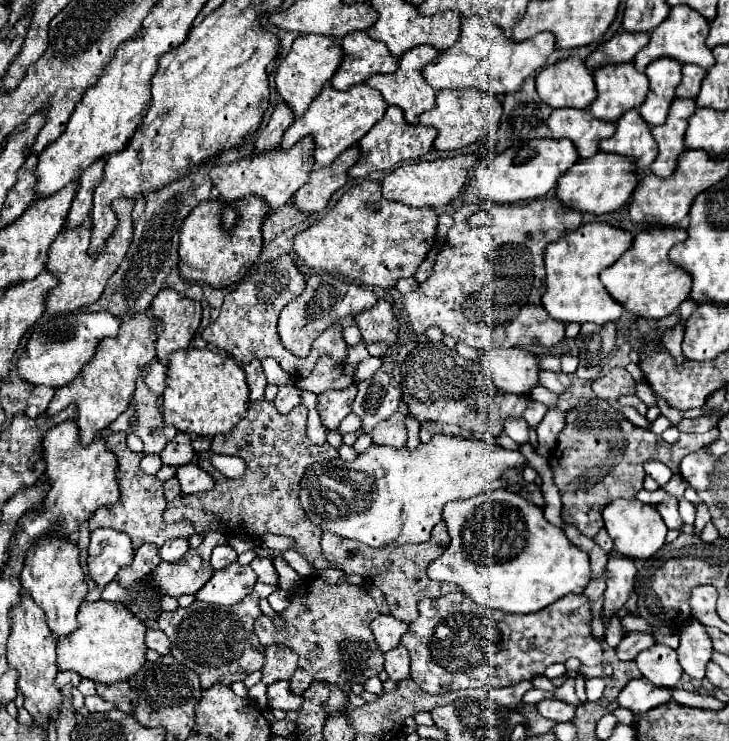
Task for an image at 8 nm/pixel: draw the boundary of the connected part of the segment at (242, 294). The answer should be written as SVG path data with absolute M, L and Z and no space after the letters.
M282 255L266 265L260 265L256 269L256 273L246 279L244 283L240 283L236 289L232 289L226 297L224 297L224 305L220 309L220 315L214 323L210 323L204 331L202 331L202 339L218 349L224 349L226 353L230 353L240 365L250 363L252 359L266 359L266 357L274 357L278 361L278 365L290 373L292 377L308 377L316 365L316 361L322 355L328 355L330 359L334 359L338 365L344 363L346 355L348 355L348 345L342 339L342 327L340 325L332 325L330 329L326 329L318 339L316 345L312 345L312 351L308 357L298 359L296 355L292 355L278 337L278 329L276 329L276 321L280 311L292 301L296 299L306 287L306 281L302 277L302 273L298 271L298 267L294 265L290 255Z

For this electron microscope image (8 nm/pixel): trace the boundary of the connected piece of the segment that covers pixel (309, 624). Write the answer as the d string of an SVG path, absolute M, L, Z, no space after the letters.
M320 577L314 579L302 579L298 583L298 589L294 589L292 601L290 605L284 609L284 613L280 613L286 619L286 631L280 631L272 625L270 617L260 615L258 621L254 623L254 631L258 633L260 645L272 645L272 643L282 643L286 647L290 647L292 651L298 653L298 669L290 679L290 687L294 693L302 695L304 689L312 683L312 681L326 681L332 685L338 685L342 691L350 691L350 685L346 683L364 683L366 679L378 675L384 669L384 655L378 649L378 645L374 645L374 635L370 633L370 623L380 615L374 599L368 595L368 591L360 585L340 585L340 587L330 587L326 585Z

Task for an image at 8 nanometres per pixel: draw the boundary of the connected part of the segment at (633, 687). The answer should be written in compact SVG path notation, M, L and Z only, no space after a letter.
M644 677L632 679L618 695L618 705L626 707L634 713L644 713L648 709L654 709L662 703L668 703L672 699L670 687L658 687L646 681Z

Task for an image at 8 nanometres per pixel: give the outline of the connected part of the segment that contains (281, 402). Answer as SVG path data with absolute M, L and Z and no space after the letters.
M282 385L278 387L278 395L274 399L274 405L278 409L280 415L286 415L290 413L296 405L300 405L300 391L294 387L294 385Z

